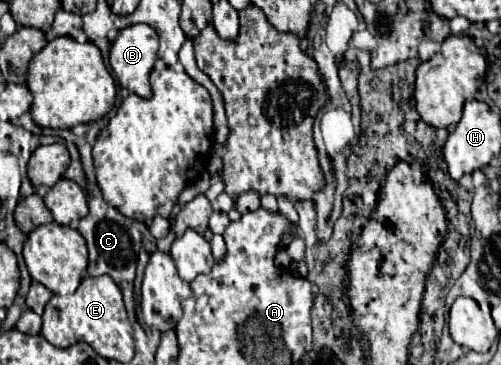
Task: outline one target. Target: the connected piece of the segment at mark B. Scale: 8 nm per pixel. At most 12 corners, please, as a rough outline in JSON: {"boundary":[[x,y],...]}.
{"boundary":[[148,24],[118,32],[110,66],[120,84],[148,98],[158,36]]}

